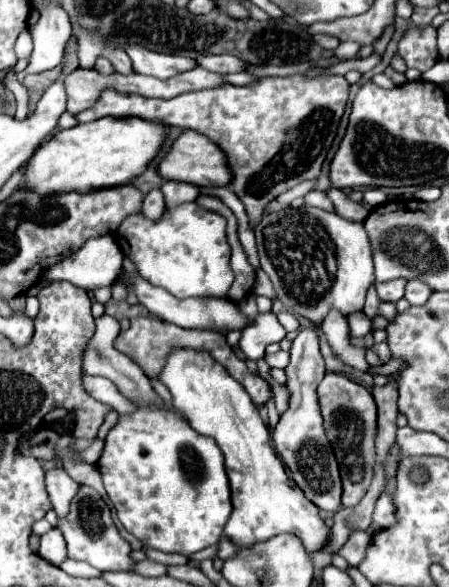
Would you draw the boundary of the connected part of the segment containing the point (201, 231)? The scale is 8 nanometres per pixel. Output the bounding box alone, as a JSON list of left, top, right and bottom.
[113,203,235,299]

